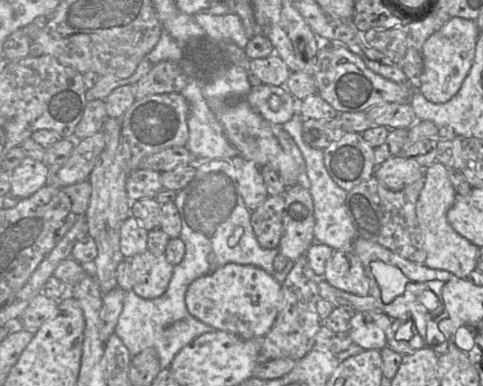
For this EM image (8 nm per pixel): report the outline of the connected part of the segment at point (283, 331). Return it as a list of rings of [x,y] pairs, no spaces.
[[[306,255],[294,263],[293,268],[281,283],[282,307],[270,331],[262,337],[246,339],[256,346],[257,363],[275,358],[299,360],[316,345],[316,335],[320,329],[321,318],[317,312],[319,295],[318,284],[323,277],[315,274],[310,268]]]

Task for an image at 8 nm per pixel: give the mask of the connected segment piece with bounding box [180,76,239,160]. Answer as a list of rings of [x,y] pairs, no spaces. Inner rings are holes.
[[[189,76],[180,94],[189,104],[189,137],[185,147],[203,160],[239,156],[238,150],[225,137],[222,126],[204,98],[202,83]]]

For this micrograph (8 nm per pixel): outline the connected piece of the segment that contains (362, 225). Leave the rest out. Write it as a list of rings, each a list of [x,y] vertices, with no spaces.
[[[376,177],[347,192],[346,203],[359,235],[418,264],[424,264],[426,251],[416,215],[416,203],[424,186],[424,177],[399,191],[383,186]]]

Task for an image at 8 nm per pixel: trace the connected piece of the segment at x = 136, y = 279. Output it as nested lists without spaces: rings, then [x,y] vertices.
[[[148,250],[129,259],[132,289],[143,299],[155,299],[165,293],[173,274],[173,265],[164,254],[155,256]]]

